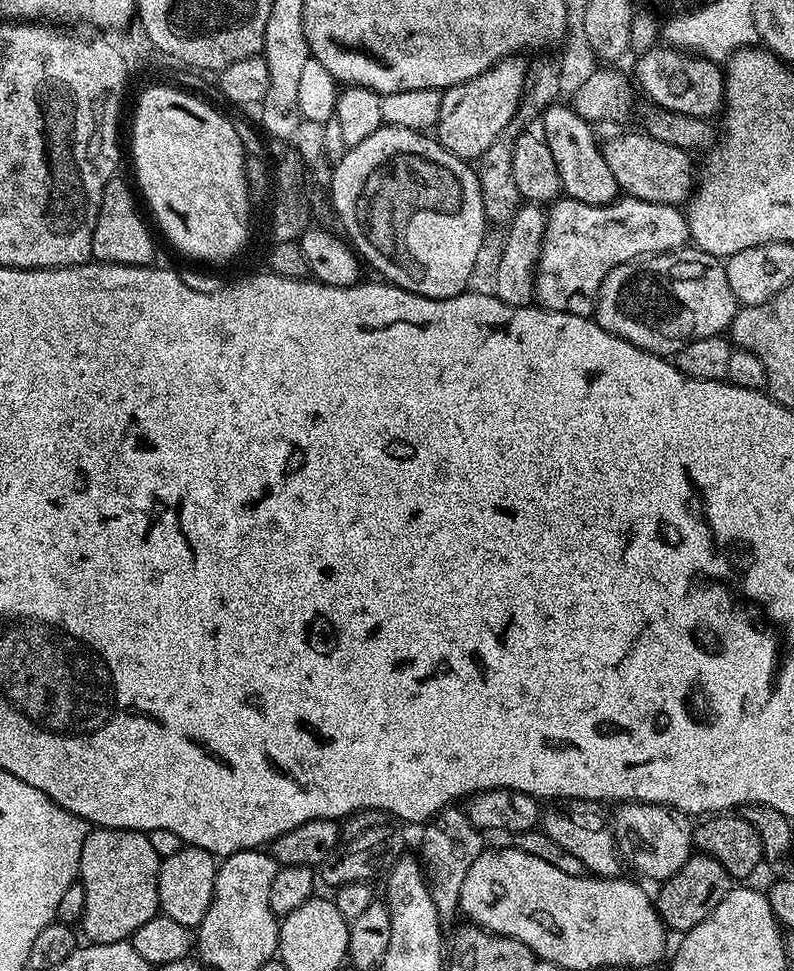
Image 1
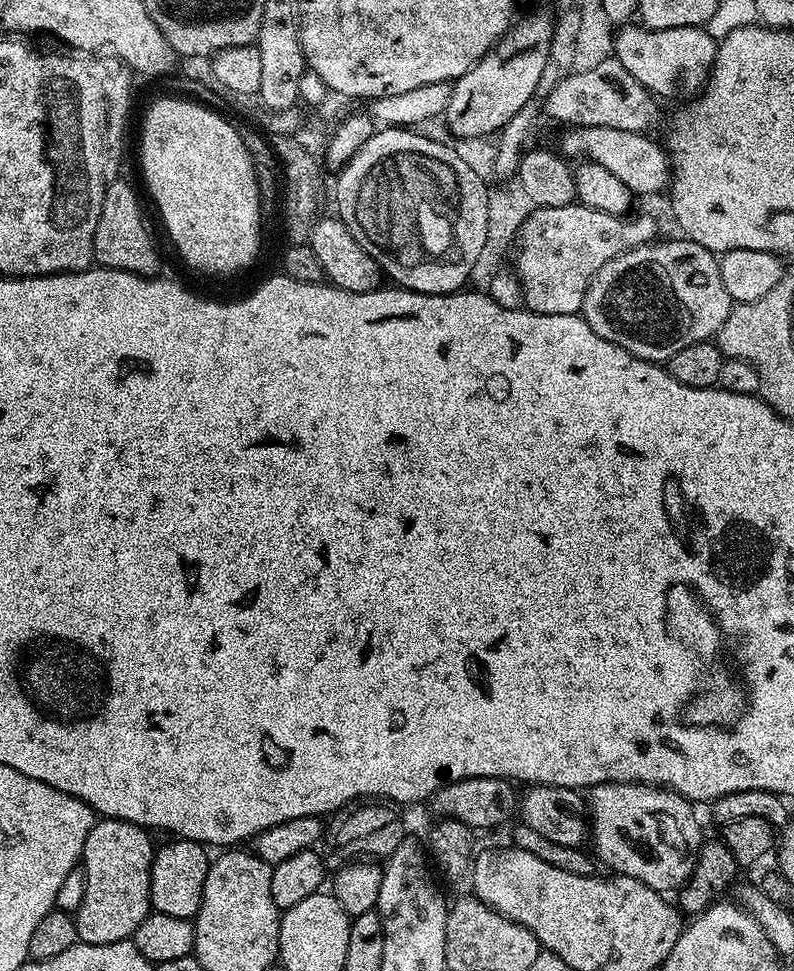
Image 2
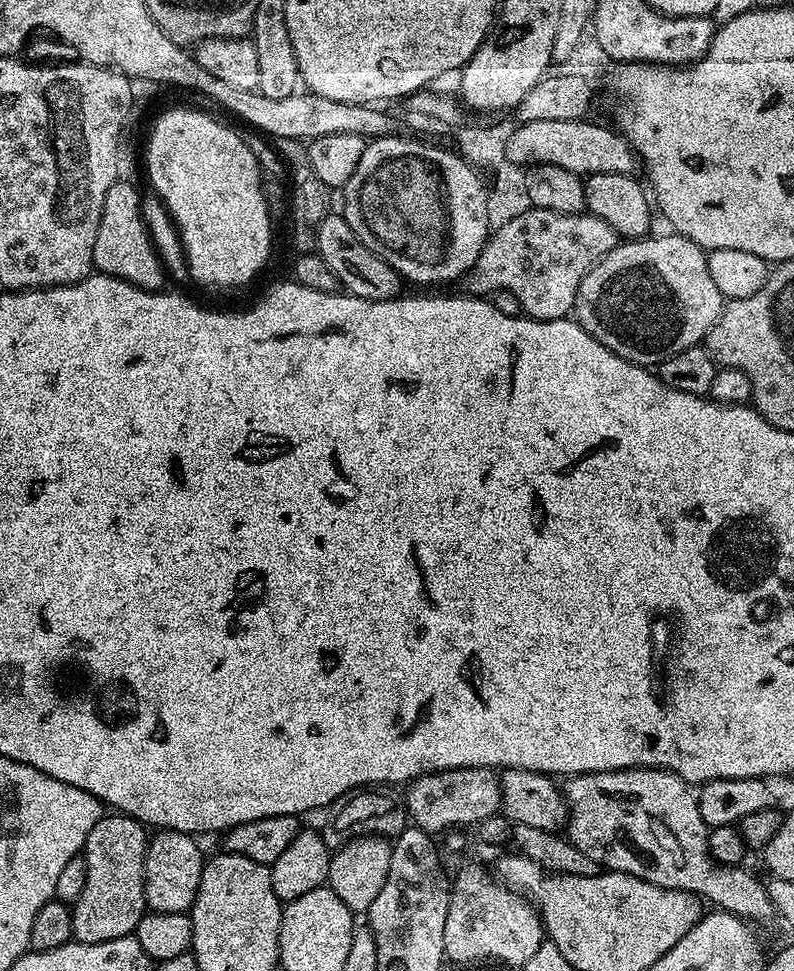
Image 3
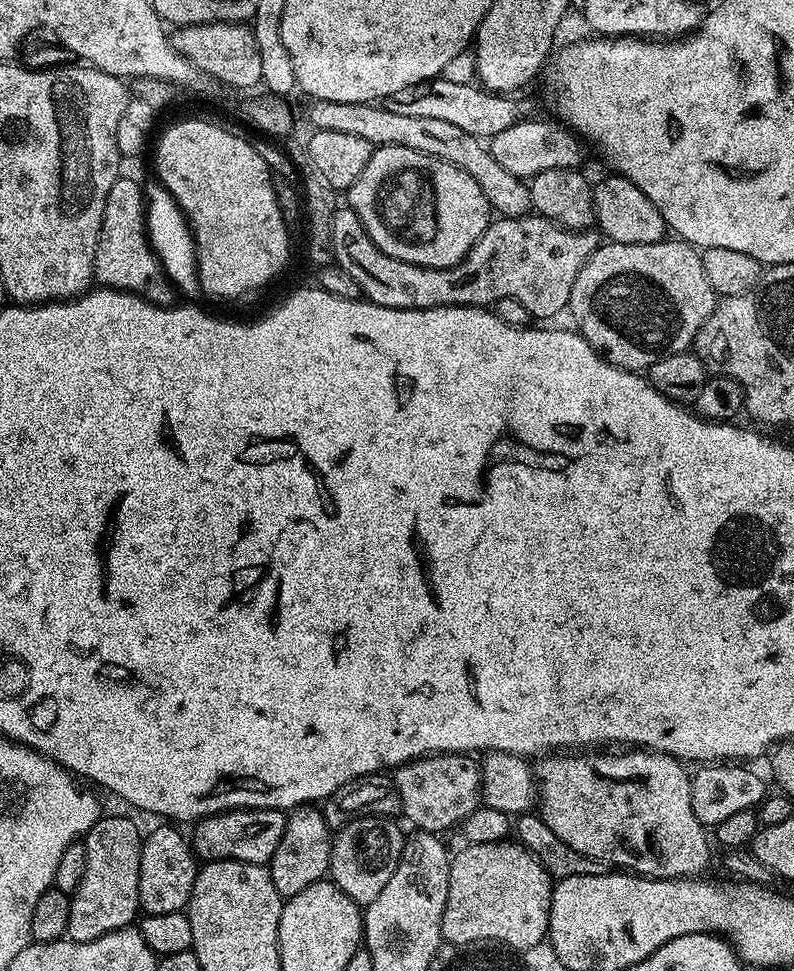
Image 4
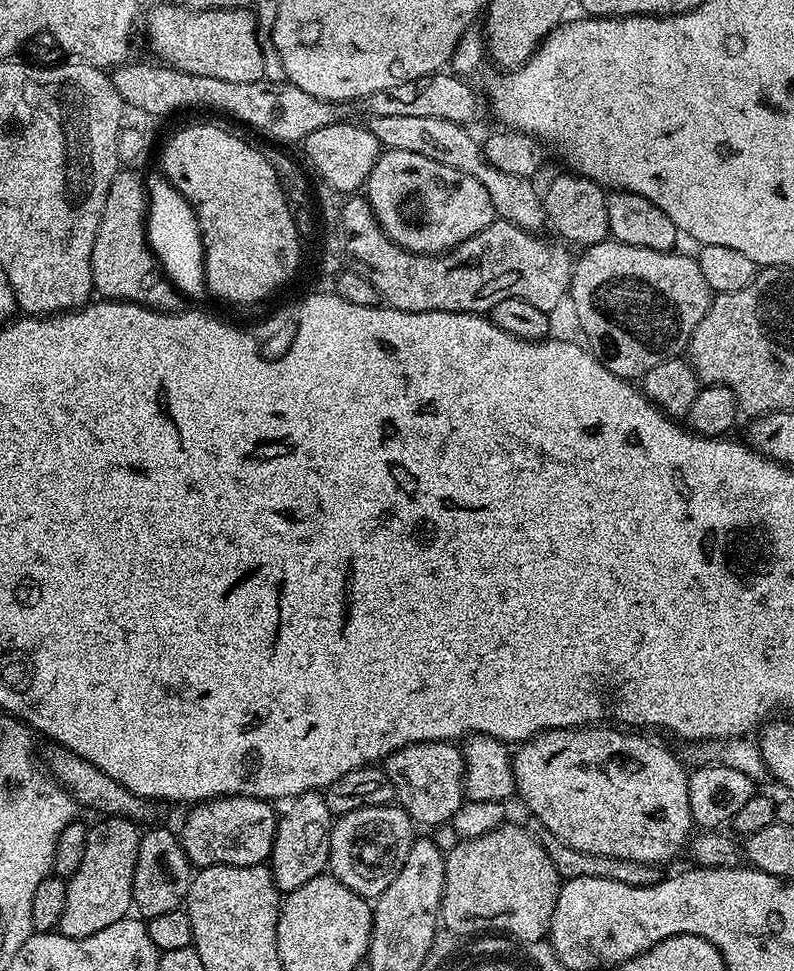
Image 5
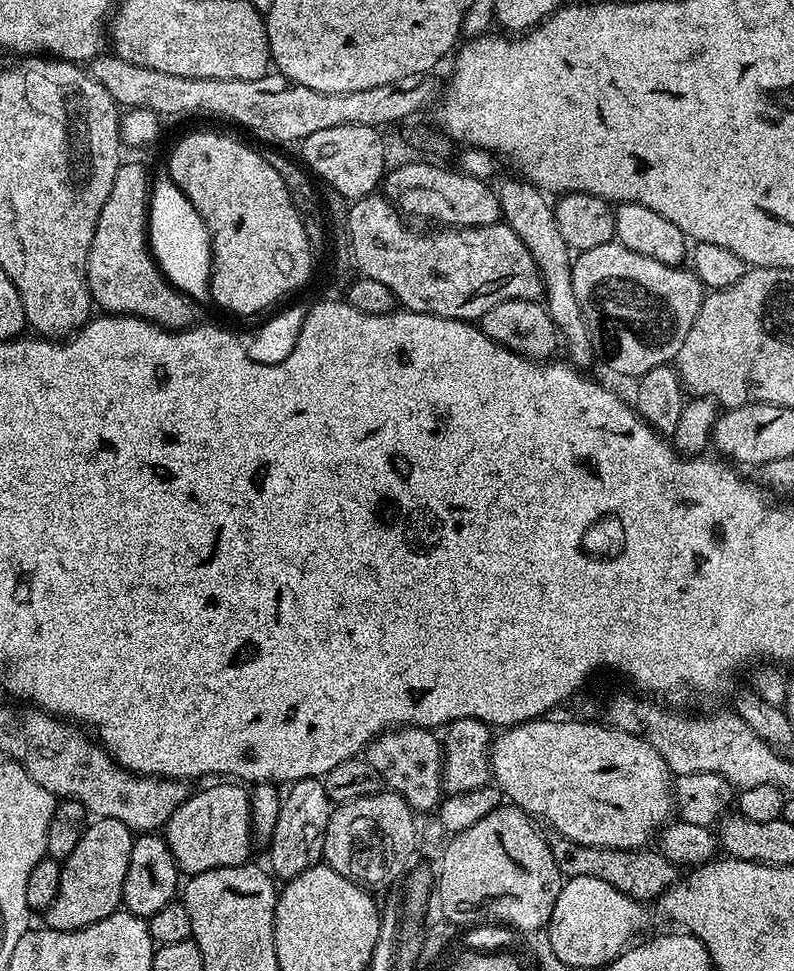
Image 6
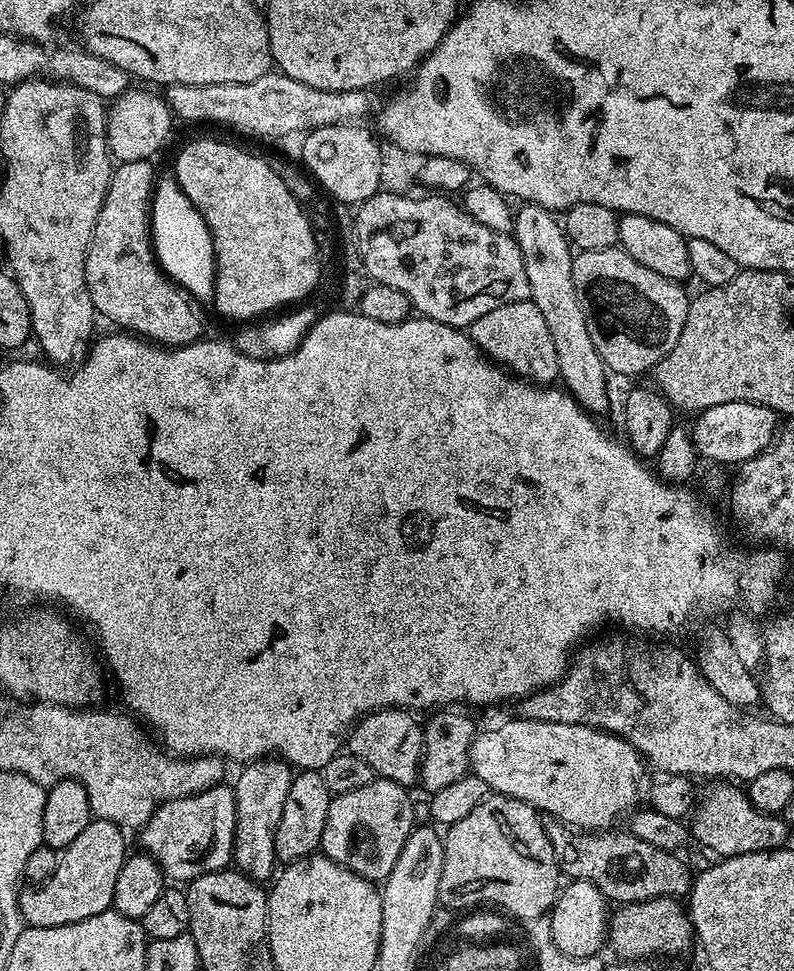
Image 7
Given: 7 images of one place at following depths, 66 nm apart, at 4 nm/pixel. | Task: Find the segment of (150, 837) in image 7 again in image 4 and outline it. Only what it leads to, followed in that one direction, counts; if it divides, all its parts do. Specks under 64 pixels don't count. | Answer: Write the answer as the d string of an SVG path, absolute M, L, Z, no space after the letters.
M230 808L227 812L217 812L215 816L207 816L195 825L196 833L191 833L190 843L199 859L237 860L251 864L267 865L272 859L274 850L278 850L278 842L282 842L282 834L286 834L288 816L279 808Z

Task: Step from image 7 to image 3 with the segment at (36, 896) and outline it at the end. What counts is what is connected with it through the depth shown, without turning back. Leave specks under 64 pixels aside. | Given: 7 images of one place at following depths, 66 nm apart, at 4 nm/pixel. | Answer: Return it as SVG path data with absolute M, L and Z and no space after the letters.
M105 814L90 830L82 853L88 864L86 886L72 908L72 935L81 944L131 936L144 917L144 859L150 839L145 825L132 816Z

